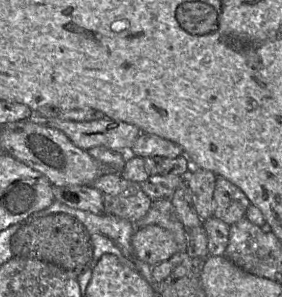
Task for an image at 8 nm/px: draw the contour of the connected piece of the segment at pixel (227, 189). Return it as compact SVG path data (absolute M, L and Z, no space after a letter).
M217 176L214 191L214 214L229 226L241 220L250 205L244 192L222 176Z

